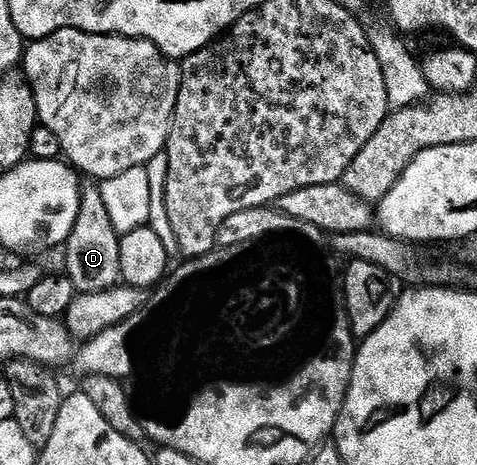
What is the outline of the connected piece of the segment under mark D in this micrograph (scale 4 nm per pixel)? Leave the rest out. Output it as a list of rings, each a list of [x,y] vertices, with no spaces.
[[[91,179],[84,180],[79,195],[77,223],[65,246],[65,252],[67,252],[65,275],[74,283],[78,292],[96,293],[97,291],[114,289],[116,285],[120,284],[120,236],[121,234],[113,227],[113,219],[109,219],[107,204],[105,199],[101,199],[98,184]]]

